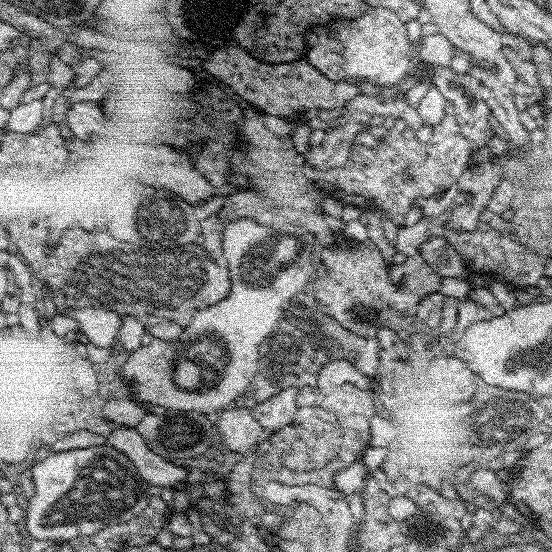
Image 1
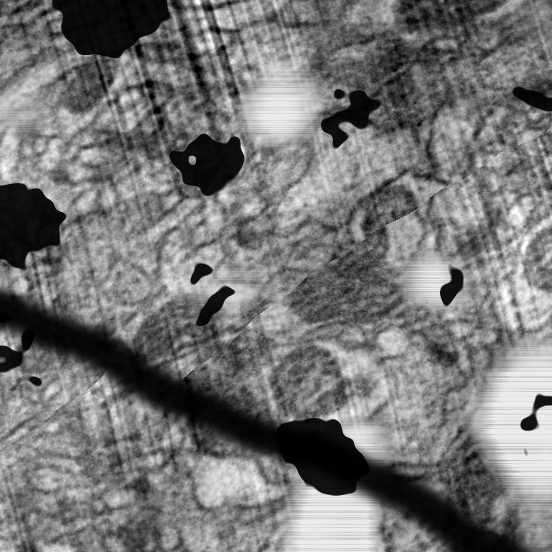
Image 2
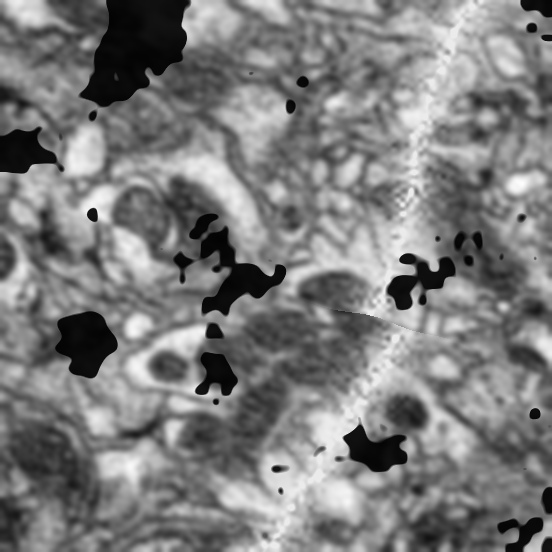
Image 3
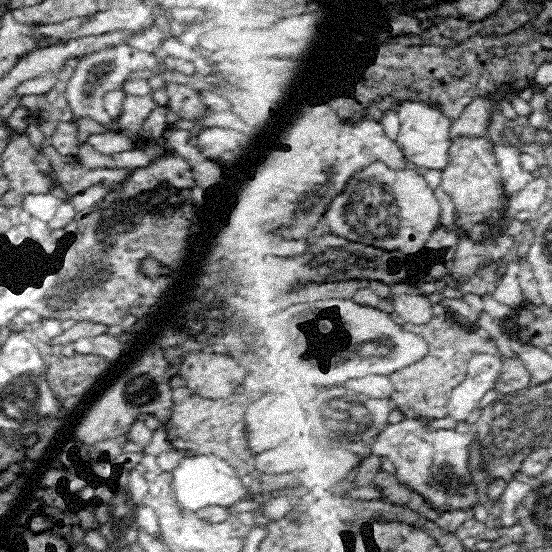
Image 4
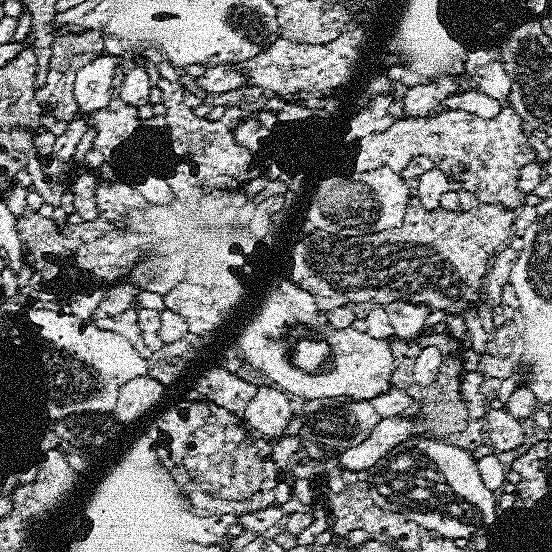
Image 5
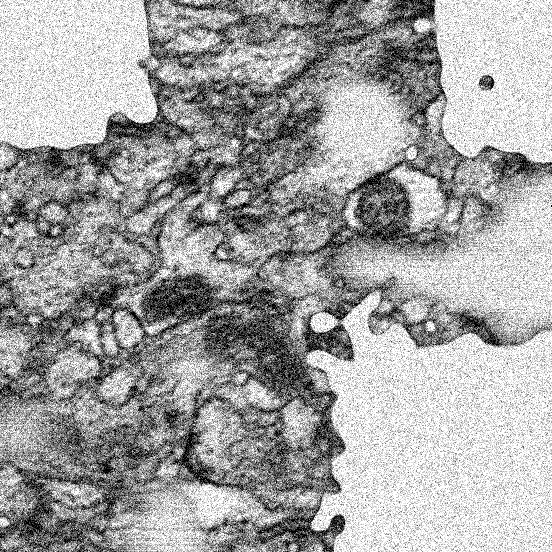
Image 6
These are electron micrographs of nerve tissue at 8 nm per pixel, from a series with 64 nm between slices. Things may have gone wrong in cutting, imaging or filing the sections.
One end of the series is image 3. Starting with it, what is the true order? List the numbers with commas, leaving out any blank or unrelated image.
3, 4, 2, 6, 1, 5

